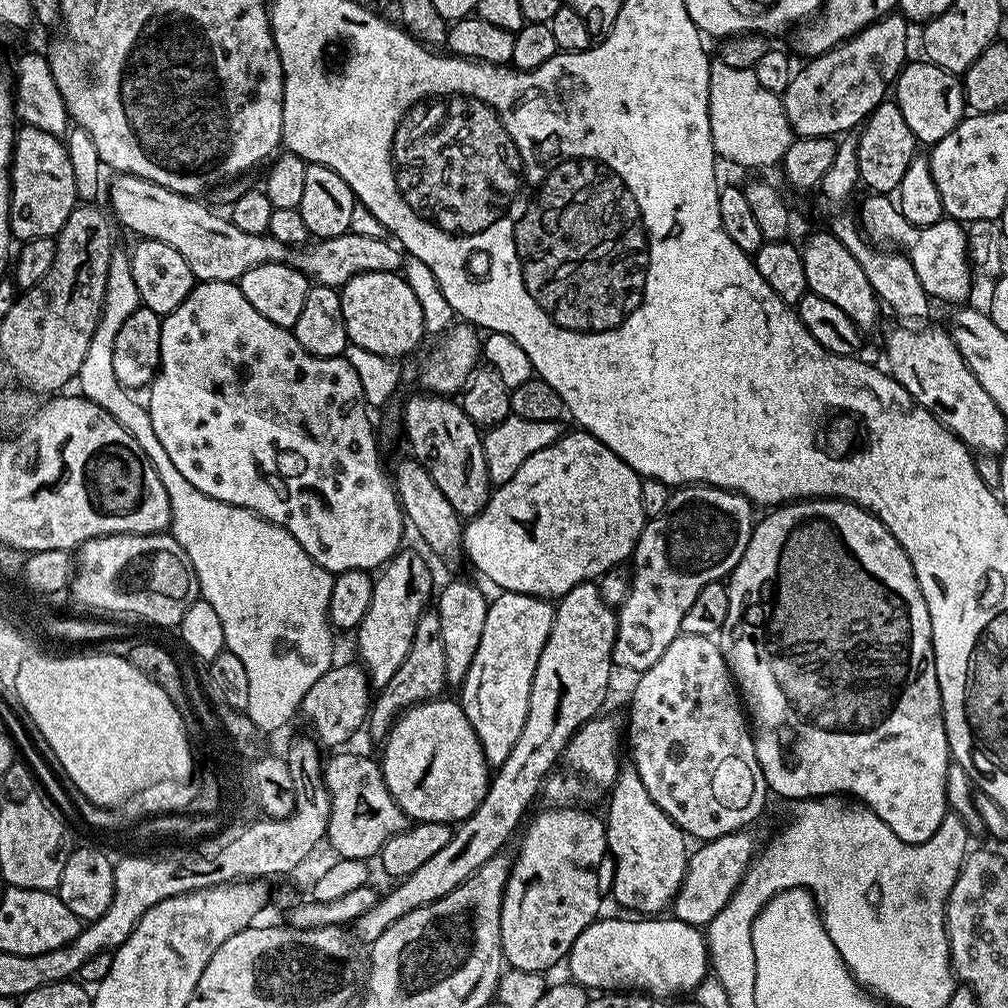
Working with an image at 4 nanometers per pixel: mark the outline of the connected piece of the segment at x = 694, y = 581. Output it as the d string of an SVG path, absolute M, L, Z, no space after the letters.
M709 484L680 486L669 495L666 510L651 517L645 523L636 543L632 585L626 602L620 605L616 618L616 641L612 651L612 662L617 669L629 668L632 674L639 674L654 666L666 646L681 635L682 617L686 609L698 598L698 590L707 584L723 581L738 566L746 554L746 546L752 537L751 512L754 505L742 494L725 488L715 488Z

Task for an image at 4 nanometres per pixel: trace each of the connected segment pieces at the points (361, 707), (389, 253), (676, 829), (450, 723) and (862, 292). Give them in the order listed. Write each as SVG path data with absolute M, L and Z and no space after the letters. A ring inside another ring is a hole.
M359 663L340 664L328 668L310 690L306 690L306 698L300 704L299 715L308 719L312 727L311 735L325 749L336 750L344 744L356 731L365 727L370 711L370 705L374 699L374 689L368 683L368 673ZM328 747L328 748L327 748Z
M122 172L111 177L112 185L107 185L106 196L112 203L110 212L117 221L120 220L133 232L133 237L145 240L157 240L166 242L166 246L174 246L182 258L186 258L186 266L190 266L193 277L203 282L239 282L246 270L254 270L254 266L263 264L288 264L296 268L309 281L317 284L325 284L334 289L343 288L345 282L363 272L393 272L399 273L402 268L402 252L391 239L388 238L365 238L362 234L354 234L348 231L345 236L338 238L326 238L309 242L298 248L287 248L278 238L267 234L246 234L238 230L231 220L223 215L215 216L204 204L199 204L199 199L183 196L166 186L158 186L158 182L150 182L141 176L135 176L129 172Z
M621 763L616 780L607 793L608 816L606 827L608 829L608 851L614 865L612 869L612 887L610 896L617 900L624 908L629 908L632 914L660 914L676 899L680 891L680 883L688 869L690 855L689 841L680 827L669 818L661 808L650 798L646 786L642 786L642 778L636 770L635 763Z
M437 698L428 700L424 704L416 704L412 708L407 708L401 716L396 717L392 723L392 729L382 741L384 753L378 756L378 763L386 786L398 802L400 809L409 821L419 822L446 822L455 825L457 822L465 820L486 798L486 790L490 783L490 765L484 756L482 746L466 718L466 714L460 709L459 703L455 699L444 700Z
M832 231L816 232L802 244L802 262L806 266L809 292L818 294L818 298L826 298L826 302L834 302L834 306L843 310L850 317L850 322L862 330L868 330L879 322L882 305L870 286L870 278L866 278L862 266L858 266L858 258L838 242Z

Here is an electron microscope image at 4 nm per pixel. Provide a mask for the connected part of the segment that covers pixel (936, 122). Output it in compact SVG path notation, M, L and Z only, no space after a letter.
M927 58L919 59L905 63L900 69L894 85L894 99L898 110L902 110L902 118L906 118L906 126L910 126L917 141L931 146L946 138L946 134L950 134L950 130L957 128L964 119L964 86L959 75L942 70Z

